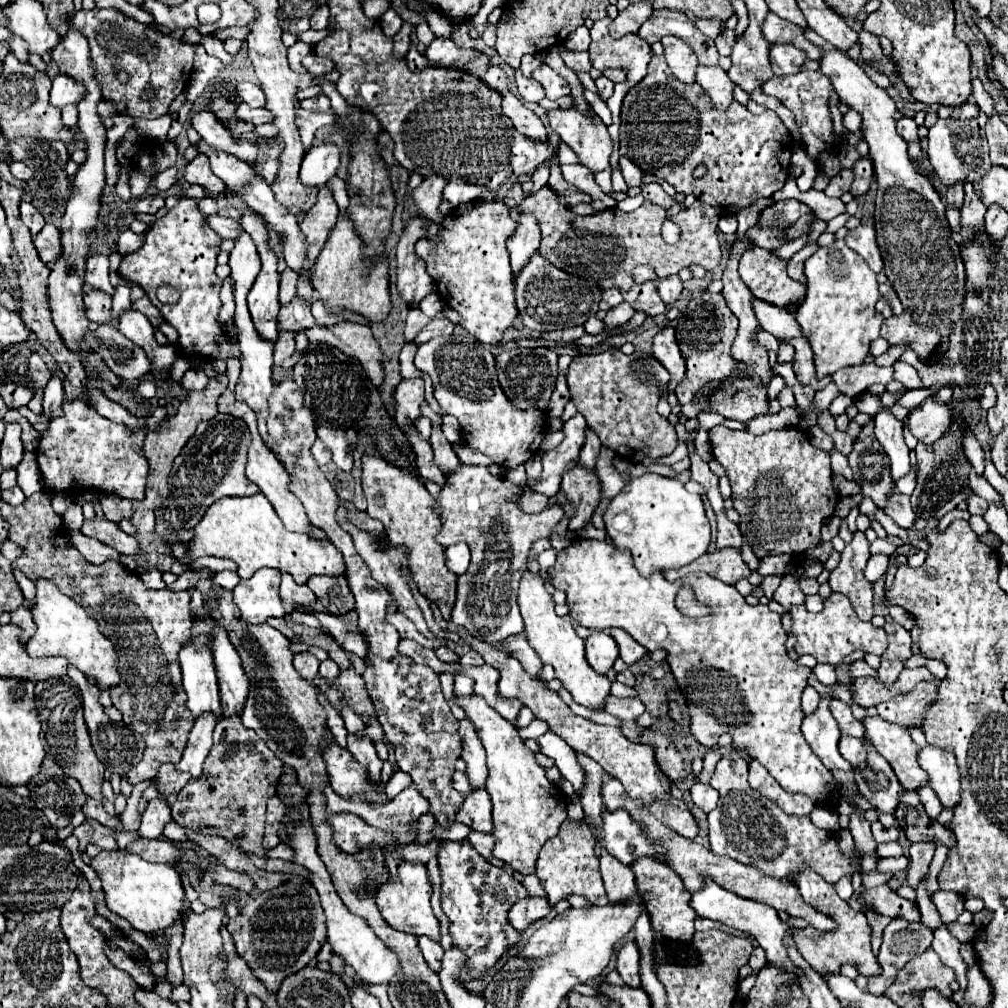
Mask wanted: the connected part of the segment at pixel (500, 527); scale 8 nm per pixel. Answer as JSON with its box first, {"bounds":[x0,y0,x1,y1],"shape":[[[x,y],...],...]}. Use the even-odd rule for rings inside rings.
{"bounds":[434,465,564,645],"shape":[[[462,465],[456,473],[448,475],[444,487],[438,493],[438,499],[434,499],[434,513],[442,519],[442,527],[436,535],[436,541],[445,548],[464,541],[472,551],[472,563],[470,563],[468,571],[458,577],[458,593],[456,593],[456,603],[454,603],[450,621],[468,629],[468,633],[474,635],[476,639],[482,639],[482,641],[492,643],[492,645],[506,639],[508,635],[524,631],[524,623],[522,623],[522,617],[520,617],[520,611],[518,611],[516,595],[518,595],[520,575],[526,567],[528,549],[536,539],[548,537],[550,529],[564,515],[564,511],[540,511],[540,513],[534,513],[534,515],[522,513],[518,509],[516,501],[514,503],[508,501],[510,497],[514,497],[520,491],[522,491],[522,487],[516,487],[506,477],[490,475],[486,467]]]}

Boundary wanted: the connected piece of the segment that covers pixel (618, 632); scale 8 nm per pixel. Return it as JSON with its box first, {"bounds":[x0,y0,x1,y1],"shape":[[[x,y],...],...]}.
{"bounds":[608,629,648,665],"shape":[[[610,629],[608,633],[610,633],[610,635],[614,637],[614,641],[618,643],[620,657],[624,659],[626,665],[632,665],[632,663],[640,661],[644,655],[648,655],[648,651],[646,651],[640,643],[636,643],[626,631],[622,631],[622,629]]]}

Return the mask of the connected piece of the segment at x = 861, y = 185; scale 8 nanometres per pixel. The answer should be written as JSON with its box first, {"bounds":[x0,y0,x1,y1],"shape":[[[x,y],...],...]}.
{"bounds":[850,157,874,197],"shape":[[[860,157],[860,159],[854,163],[852,171],[854,171],[854,183],[852,183],[852,187],[850,187],[850,193],[852,193],[854,197],[858,197],[858,195],[862,195],[862,193],[868,191],[870,181],[872,181],[872,173],[874,173],[874,171],[872,171],[870,159],[868,159],[868,157]]]}

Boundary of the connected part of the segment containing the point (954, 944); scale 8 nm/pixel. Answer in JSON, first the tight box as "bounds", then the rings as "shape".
{"bounds":[932,923,968,1005],"shape":[[[940,923],[940,927],[934,929],[934,941],[932,941],[932,949],[940,955],[942,963],[952,967],[956,971],[956,979],[960,983],[960,991],[952,995],[952,999],[960,1005],[962,1003],[962,995],[964,995],[964,989],[966,989],[966,971],[968,971],[968,965],[960,959],[958,955],[958,949],[960,949],[960,941],[948,931],[948,925],[946,923]]]}

